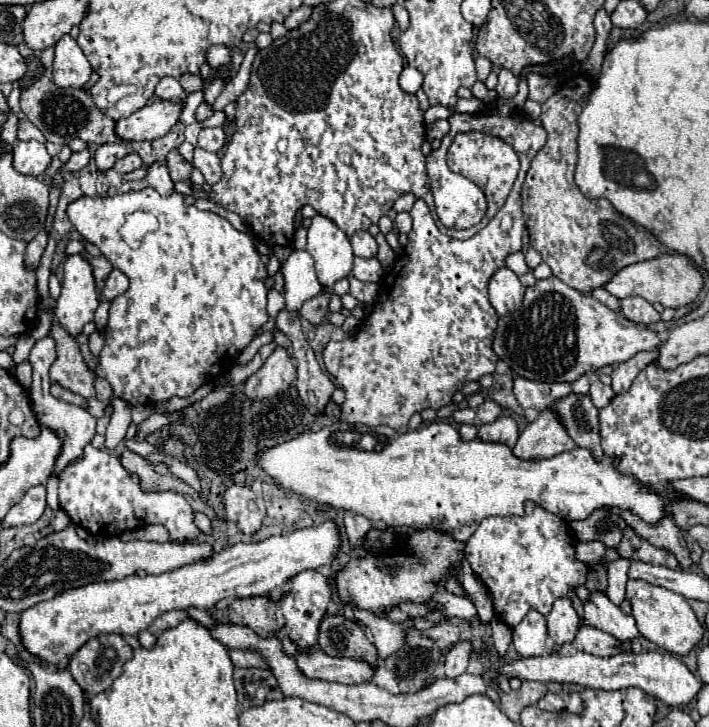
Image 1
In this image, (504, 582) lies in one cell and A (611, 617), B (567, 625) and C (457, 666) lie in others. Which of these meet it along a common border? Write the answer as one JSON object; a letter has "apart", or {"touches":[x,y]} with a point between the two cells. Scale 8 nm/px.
{"A":{"touches":[583,613]},"B":{"touches":[571,604]},"C":"apart"}

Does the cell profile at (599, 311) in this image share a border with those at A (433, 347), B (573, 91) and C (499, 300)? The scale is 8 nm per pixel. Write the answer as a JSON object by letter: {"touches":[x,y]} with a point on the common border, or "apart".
{"A":{"touches":[493,339]},"B":{"touches":[569,285]},"C":{"touches":[519,307]}}

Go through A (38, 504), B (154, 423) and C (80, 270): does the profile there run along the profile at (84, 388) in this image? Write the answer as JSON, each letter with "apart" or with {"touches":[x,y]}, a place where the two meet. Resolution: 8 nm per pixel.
{"A":"apart","B":"apart","C":{"touches":[64,327]}}

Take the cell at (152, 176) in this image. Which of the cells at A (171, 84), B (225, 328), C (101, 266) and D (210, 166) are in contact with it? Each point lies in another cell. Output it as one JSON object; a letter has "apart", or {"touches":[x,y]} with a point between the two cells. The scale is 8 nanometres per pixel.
{"A":"apart","B":{"touches":[154,189]},"C":"apart","D":"apart"}

